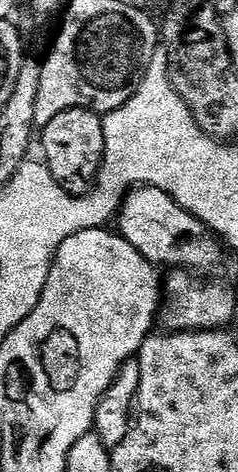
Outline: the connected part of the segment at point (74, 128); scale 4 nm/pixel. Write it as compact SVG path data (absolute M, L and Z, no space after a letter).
M71 108L67 112L59 112L39 134L43 161L49 167L51 176L69 194L88 194L97 181L97 173L105 155L105 127L102 115L87 108Z

